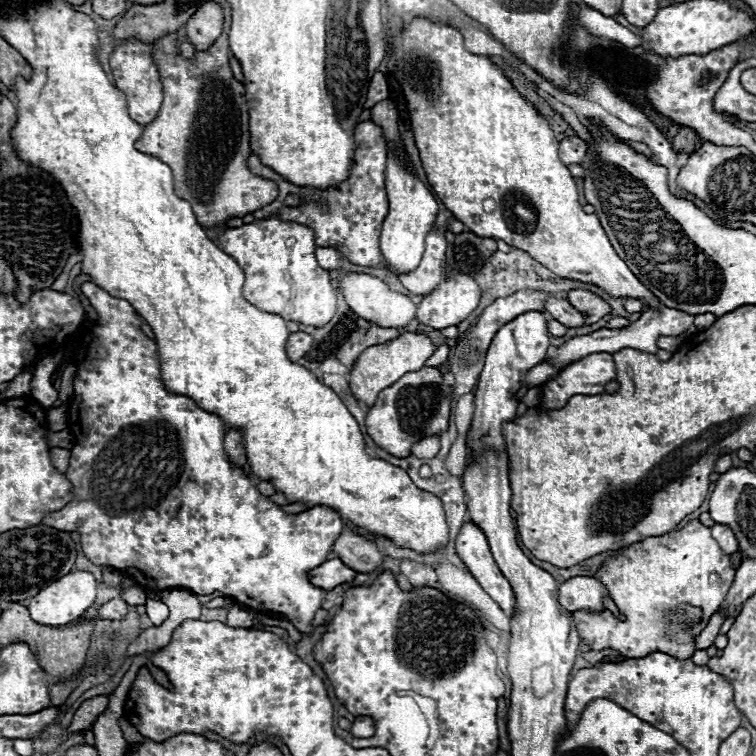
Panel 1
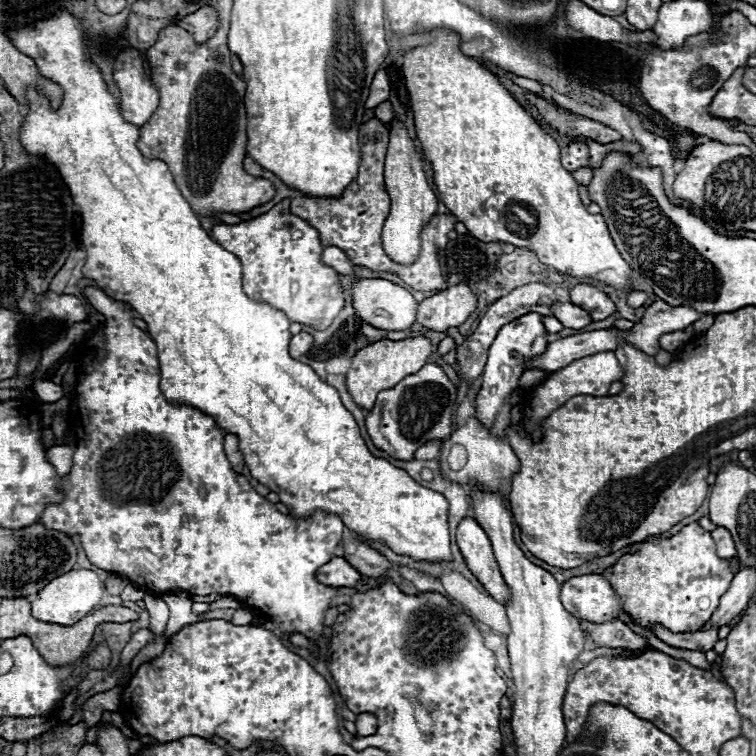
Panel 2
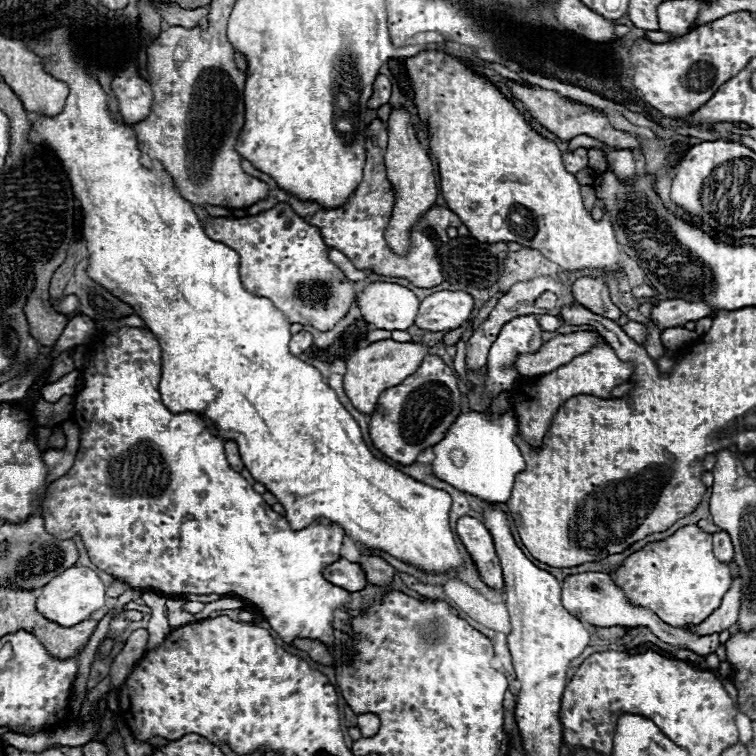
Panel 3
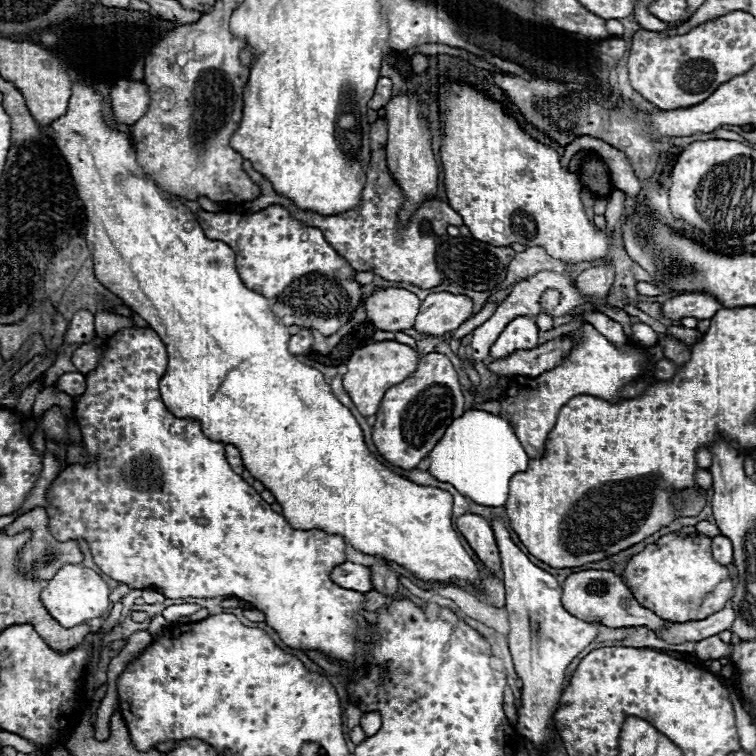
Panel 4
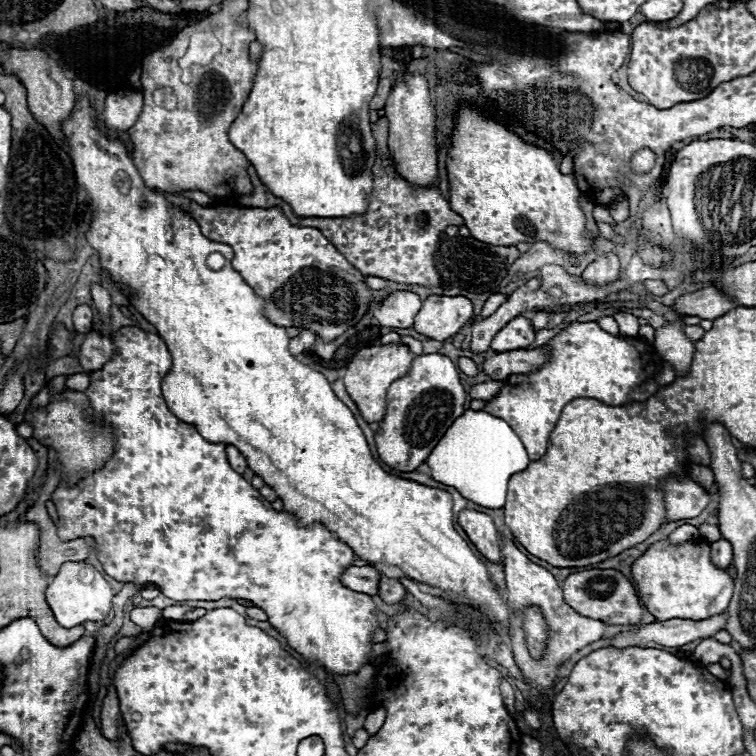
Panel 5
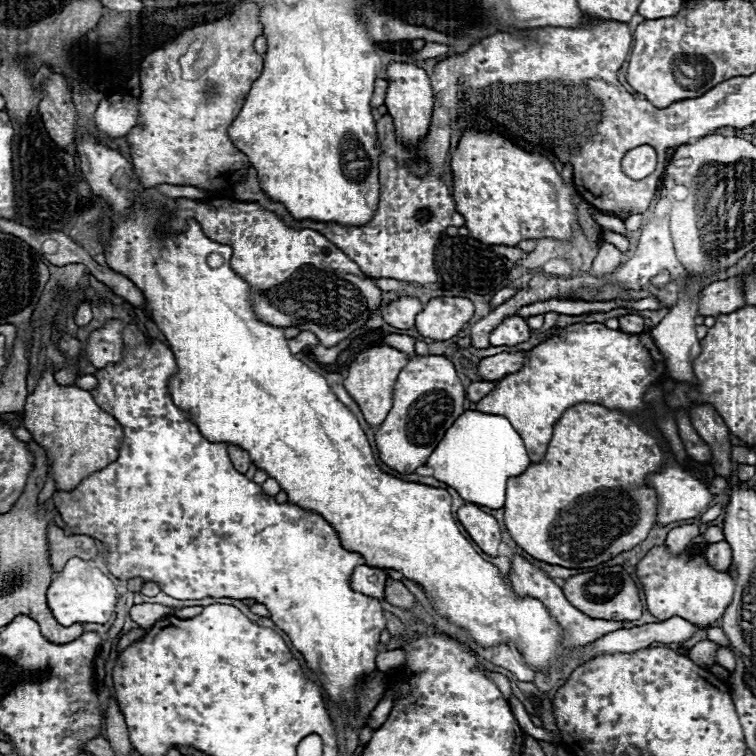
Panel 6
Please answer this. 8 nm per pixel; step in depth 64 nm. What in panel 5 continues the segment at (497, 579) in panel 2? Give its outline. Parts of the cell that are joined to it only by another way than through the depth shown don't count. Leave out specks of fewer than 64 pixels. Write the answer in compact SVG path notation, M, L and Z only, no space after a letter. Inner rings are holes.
M462 510L458 516L458 524L486 560L500 562L500 536L488 514L476 510Z

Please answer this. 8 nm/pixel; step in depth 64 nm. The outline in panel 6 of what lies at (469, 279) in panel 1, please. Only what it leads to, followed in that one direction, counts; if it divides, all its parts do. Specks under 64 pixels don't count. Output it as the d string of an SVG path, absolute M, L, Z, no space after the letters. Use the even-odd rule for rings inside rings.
M442 296L430 298L416 316L416 330L432 340L450 340L472 318L474 306L468 298Z

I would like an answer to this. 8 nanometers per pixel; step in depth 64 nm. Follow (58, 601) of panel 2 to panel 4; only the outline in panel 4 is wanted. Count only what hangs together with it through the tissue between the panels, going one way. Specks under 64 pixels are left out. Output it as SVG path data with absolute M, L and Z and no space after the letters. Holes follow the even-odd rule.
M66 564L52 580L46 582L40 600L44 604L44 608L48 610L48 614L62 624L64 628L72 628L78 626L82 622L88 622L92 618L98 618L104 614L104 610L108 608L108 584L90 568L82 566L82 564Z

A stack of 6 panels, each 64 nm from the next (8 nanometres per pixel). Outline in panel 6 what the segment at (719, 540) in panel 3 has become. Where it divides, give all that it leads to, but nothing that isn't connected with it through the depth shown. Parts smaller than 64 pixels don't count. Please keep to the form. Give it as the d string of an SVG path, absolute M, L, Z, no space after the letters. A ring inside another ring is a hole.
M714 542L714 544L708 544L706 548L706 560L710 566L714 566L716 570L722 570L726 572L728 566L732 564L732 550L730 550L730 544L728 542Z

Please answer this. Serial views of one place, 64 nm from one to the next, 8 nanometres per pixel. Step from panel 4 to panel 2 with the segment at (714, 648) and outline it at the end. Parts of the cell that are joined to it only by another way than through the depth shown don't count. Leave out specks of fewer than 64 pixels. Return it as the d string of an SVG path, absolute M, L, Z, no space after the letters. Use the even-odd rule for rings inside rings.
M600 574L574 576L562 584L562 606L576 618L608 622L624 612L612 586ZM656 626L654 634L676 648L686 648L686 650L700 650L700 652L708 652L714 648L714 644L718 642L718 628L710 628L710 630L700 630L700 632L690 632L690 634L674 634L668 632L666 628Z

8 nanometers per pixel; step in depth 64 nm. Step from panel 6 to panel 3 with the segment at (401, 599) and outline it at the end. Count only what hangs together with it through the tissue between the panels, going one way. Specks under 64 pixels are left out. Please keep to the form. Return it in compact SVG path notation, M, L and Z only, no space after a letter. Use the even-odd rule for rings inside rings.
M362 554L358 564L362 566L362 570L366 572L366 580L376 584L376 586L390 586L392 578L394 578L394 568L384 562L380 556L374 554Z

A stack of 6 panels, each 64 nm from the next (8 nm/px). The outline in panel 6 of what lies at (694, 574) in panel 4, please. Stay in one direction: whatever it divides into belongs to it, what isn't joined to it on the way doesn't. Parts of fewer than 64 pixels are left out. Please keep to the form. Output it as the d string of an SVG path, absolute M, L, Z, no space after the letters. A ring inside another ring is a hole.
M666 544L654 546L638 564L636 576L644 588L646 606L658 620L668 620L672 616L680 616L692 624L714 624L722 618L726 606L732 602L734 596L734 580L728 572L714 570L704 554L690 554L682 552L678 556L670 554Z

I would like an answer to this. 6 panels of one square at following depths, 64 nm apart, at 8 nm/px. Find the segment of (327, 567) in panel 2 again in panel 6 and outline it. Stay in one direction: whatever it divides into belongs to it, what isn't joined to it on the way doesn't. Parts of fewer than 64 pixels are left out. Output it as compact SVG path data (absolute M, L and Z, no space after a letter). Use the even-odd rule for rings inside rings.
M356 566L352 576L350 576L350 586L366 596L372 598L384 598L384 584L386 584L388 574L380 568L372 568L372 566Z

